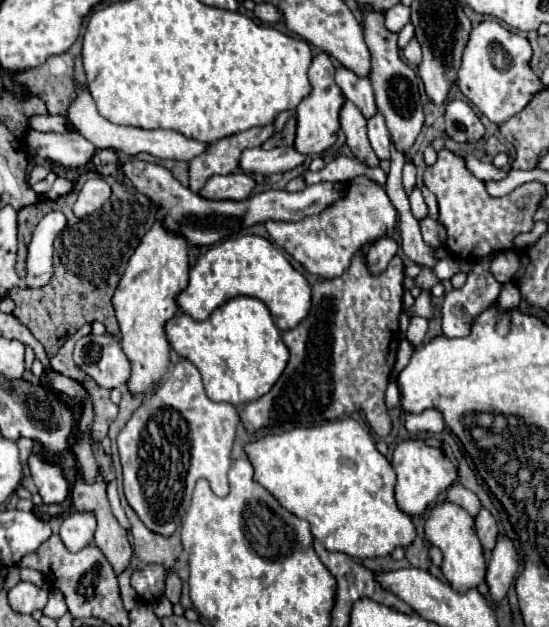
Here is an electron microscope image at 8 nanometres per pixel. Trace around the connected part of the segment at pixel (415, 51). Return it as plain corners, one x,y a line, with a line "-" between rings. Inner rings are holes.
413,37
411,41
409,41
409,45
403,49
403,55
405,55
405,59
409,61
409,65
419,65
421,63
421,45
417,45
417,39

